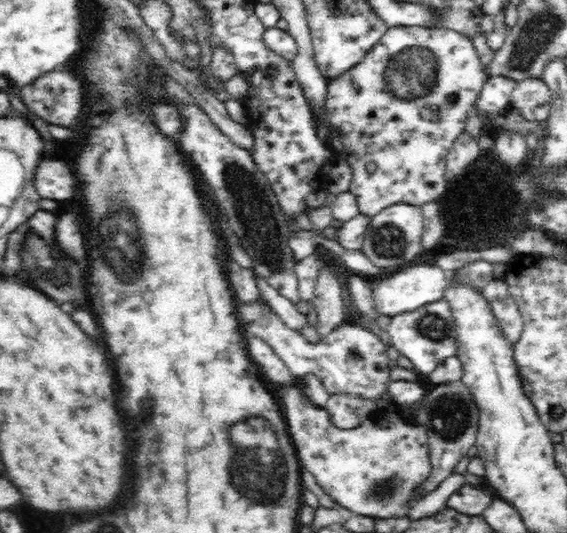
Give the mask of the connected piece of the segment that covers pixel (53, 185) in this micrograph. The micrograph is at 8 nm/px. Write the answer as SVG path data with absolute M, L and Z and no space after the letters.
M52 156L43 157L38 161L37 171L34 173L34 188L44 199L56 202L70 199L76 193L76 179L78 175L64 162Z

